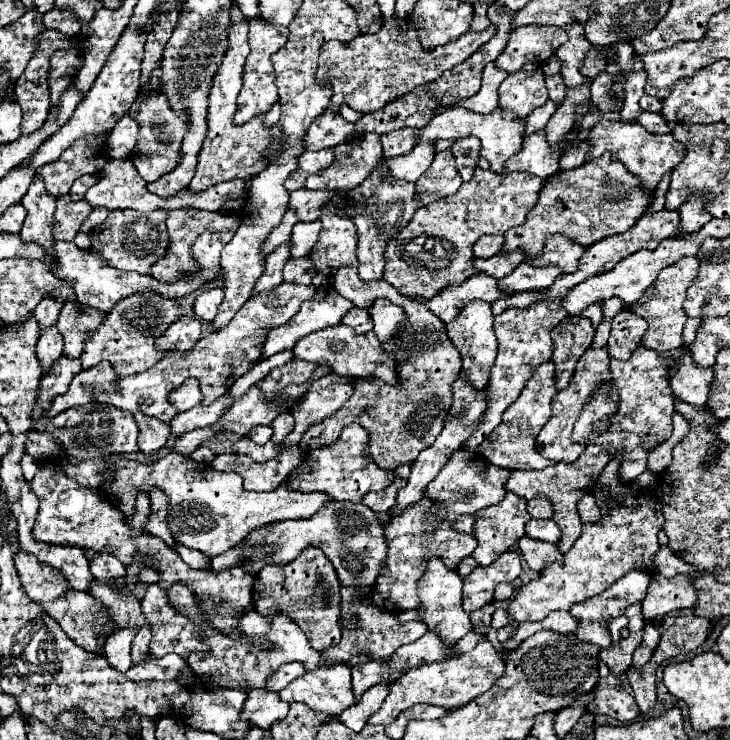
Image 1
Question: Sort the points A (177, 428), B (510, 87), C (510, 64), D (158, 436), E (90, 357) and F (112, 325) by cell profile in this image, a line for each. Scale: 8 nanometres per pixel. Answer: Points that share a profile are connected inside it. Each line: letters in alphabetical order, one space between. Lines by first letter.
A
B
C
D
E F

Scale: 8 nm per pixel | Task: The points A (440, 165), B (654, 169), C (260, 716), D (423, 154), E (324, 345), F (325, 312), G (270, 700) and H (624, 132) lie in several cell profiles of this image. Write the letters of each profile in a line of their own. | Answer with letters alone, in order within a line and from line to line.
A
B H
C G
D
E
F

